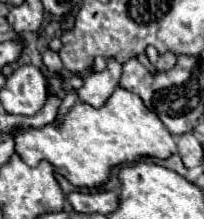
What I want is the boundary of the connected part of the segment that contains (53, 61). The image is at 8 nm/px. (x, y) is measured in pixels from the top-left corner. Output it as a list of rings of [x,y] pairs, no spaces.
[[[47,49],[47,51],[43,53],[43,65],[45,65],[51,73],[61,73],[61,71],[63,71],[63,65],[61,65],[59,55],[57,55],[55,51],[51,51],[51,49]]]

